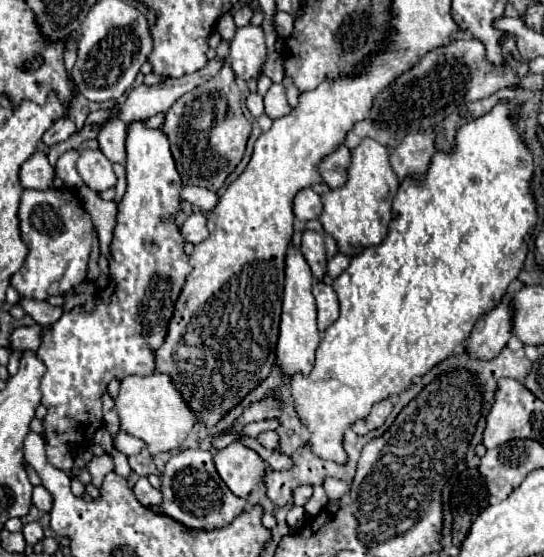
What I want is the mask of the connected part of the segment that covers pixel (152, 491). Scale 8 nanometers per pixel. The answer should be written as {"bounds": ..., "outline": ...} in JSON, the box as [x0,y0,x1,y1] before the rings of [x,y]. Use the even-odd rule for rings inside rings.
{"bounds":[133,476,163,507],"outline":[[[142,476],[133,487],[133,492],[139,502],[145,507],[160,506],[163,501],[162,493],[154,488],[146,476]]]}

